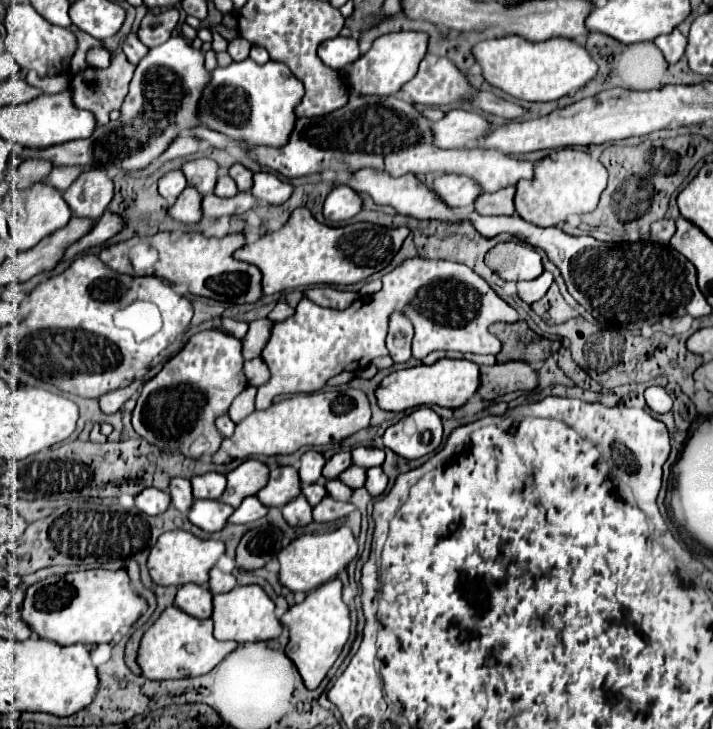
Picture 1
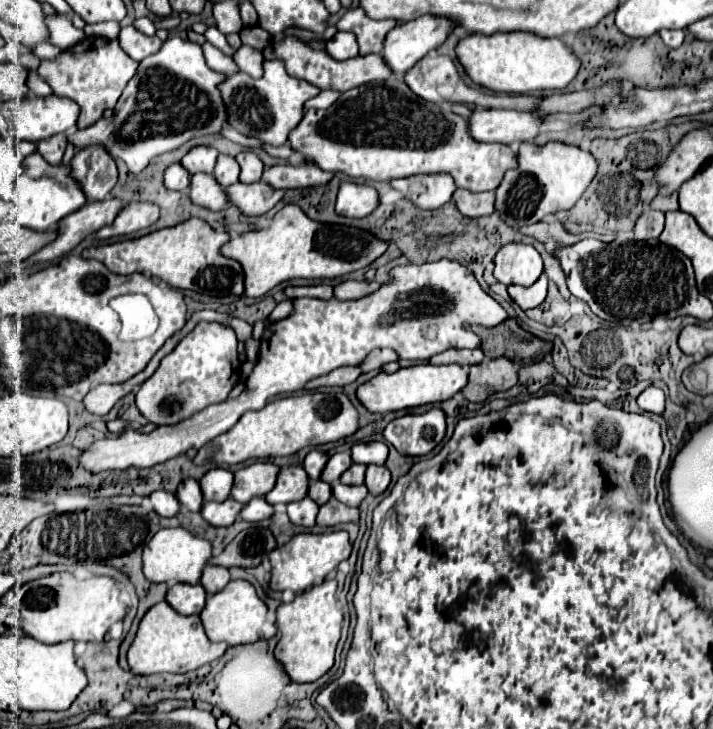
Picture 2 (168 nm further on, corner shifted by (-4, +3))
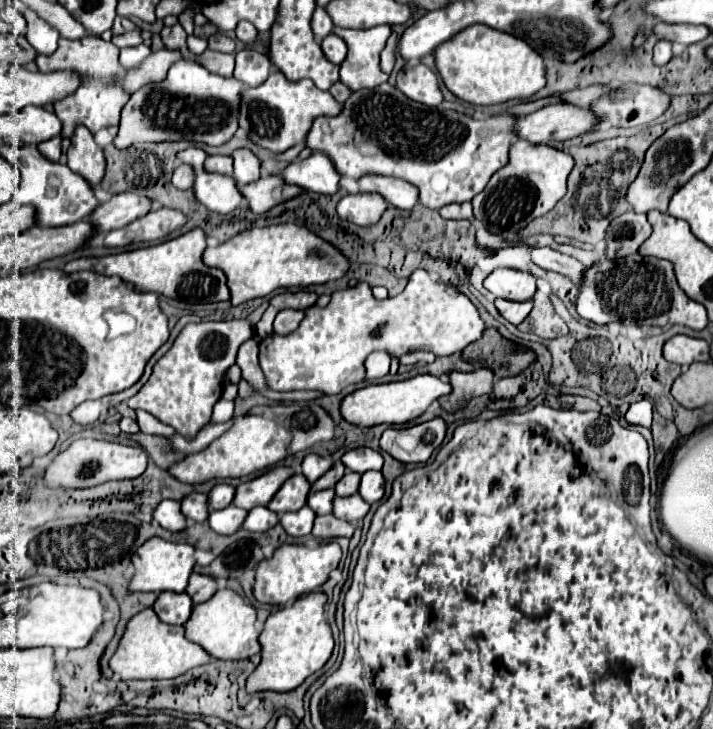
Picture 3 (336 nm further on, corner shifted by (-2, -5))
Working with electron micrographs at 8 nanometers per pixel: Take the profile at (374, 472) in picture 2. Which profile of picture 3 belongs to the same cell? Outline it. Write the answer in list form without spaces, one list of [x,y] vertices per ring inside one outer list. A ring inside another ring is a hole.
[[[366,472],[362,474],[362,482],[360,482],[360,494],[368,504],[378,502],[384,496],[384,478],[382,472]]]

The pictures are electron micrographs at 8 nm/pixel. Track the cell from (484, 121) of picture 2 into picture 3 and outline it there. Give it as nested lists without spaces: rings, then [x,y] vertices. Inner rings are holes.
[[[556,104],[518,118],[512,132],[530,144],[548,144],[552,140],[576,138],[588,132],[594,124],[598,124],[598,118],[588,108]]]

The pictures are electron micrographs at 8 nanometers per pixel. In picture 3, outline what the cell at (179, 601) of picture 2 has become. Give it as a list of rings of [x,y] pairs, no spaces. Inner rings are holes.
[[[162,592],[154,604],[154,612],[166,624],[186,624],[192,614],[192,606],[194,602],[186,592]]]

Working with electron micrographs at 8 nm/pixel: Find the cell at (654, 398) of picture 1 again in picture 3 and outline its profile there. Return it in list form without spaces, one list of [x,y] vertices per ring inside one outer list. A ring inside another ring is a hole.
[[[644,398],[644,400],[640,400],[640,402],[634,402],[634,404],[628,408],[628,412],[626,412],[624,418],[626,418],[628,424],[638,424],[638,426],[650,428],[650,426],[652,426],[652,410],[654,410],[652,402],[650,402],[648,398]]]

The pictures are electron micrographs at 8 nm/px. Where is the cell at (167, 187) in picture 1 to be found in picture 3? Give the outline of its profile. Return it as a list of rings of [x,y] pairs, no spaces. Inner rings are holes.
[[[180,164],[176,170],[174,170],[174,176],[172,176],[172,184],[178,188],[178,190],[188,190],[194,186],[194,172],[190,166],[186,164]]]

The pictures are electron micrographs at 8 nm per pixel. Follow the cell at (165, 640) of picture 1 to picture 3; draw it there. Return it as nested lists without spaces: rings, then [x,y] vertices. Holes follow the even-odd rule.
[[[152,608],[136,614],[124,632],[124,638],[110,660],[110,668],[122,680],[158,680],[158,678],[178,678],[188,670],[208,664],[210,654],[198,644],[190,642],[184,634],[184,626],[170,626],[162,622]]]

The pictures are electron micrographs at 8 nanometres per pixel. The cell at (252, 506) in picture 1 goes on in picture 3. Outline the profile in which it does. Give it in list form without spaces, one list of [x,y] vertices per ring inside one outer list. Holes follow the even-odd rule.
[[[258,506],[258,508],[252,508],[244,520],[244,528],[250,530],[250,532],[266,532],[270,530],[272,526],[276,526],[278,518],[272,510],[268,510],[266,506]]]

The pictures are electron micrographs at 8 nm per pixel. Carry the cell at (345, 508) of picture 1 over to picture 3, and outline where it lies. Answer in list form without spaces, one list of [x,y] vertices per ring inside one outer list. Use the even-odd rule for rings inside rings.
[[[326,514],[326,516],[316,516],[312,534],[318,538],[336,538],[336,536],[352,538],[354,526],[346,520],[338,520],[334,514]]]

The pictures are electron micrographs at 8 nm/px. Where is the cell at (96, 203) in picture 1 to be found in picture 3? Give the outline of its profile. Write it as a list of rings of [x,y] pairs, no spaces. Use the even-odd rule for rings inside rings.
[[[82,126],[76,128],[70,140],[72,140],[72,146],[68,150],[68,168],[80,174],[90,186],[96,188],[98,184],[102,184],[106,174],[104,152],[96,144],[94,136]]]

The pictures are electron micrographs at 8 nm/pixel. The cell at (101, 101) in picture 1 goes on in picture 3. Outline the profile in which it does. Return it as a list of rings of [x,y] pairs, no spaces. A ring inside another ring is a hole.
[[[88,36],[80,40],[66,40],[62,38],[58,44],[58,50],[52,56],[38,54],[36,64],[40,72],[60,72],[60,70],[72,70],[80,76],[80,86],[74,90],[68,98],[62,98],[54,102],[54,112],[62,120],[62,136],[70,138],[74,134],[76,126],[86,126],[92,134],[96,134],[100,128],[116,126],[120,120],[120,110],[128,102],[130,94],[124,90],[122,80],[126,70],[118,62],[120,50],[112,42],[104,42],[98,36]]]

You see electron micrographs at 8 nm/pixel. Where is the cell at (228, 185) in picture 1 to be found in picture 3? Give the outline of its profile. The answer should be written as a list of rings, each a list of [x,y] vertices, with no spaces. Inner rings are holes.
[[[208,156],[204,168],[208,172],[218,172],[224,176],[232,176],[232,158],[230,156]]]

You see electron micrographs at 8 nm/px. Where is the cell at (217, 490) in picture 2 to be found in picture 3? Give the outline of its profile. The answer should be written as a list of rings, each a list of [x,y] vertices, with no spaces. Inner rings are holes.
[[[216,484],[212,488],[212,492],[208,494],[208,508],[210,510],[222,510],[226,506],[230,506],[234,498],[234,486],[230,484]]]

